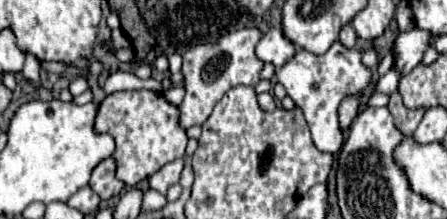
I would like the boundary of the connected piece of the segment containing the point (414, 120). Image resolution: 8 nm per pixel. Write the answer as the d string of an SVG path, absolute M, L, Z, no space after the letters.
M394 92L394 94L390 96L390 102L388 102L386 108L388 108L390 114L394 116L396 128L398 128L400 132L404 132L404 134L412 134L412 132L416 130L416 126L420 124L424 112L426 112L426 108L414 108L414 110L406 108L406 106L402 104L402 98L400 98L398 92Z

